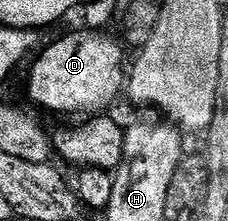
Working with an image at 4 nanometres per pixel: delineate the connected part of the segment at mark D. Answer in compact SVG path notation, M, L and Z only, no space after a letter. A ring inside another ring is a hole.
M77 30L64 36L39 51L40 59L28 74L29 96L42 109L56 114L80 116L80 106L100 106L107 111L116 102L116 86L122 86L120 75L126 71L125 47L119 41L116 43L108 32L100 30Z

